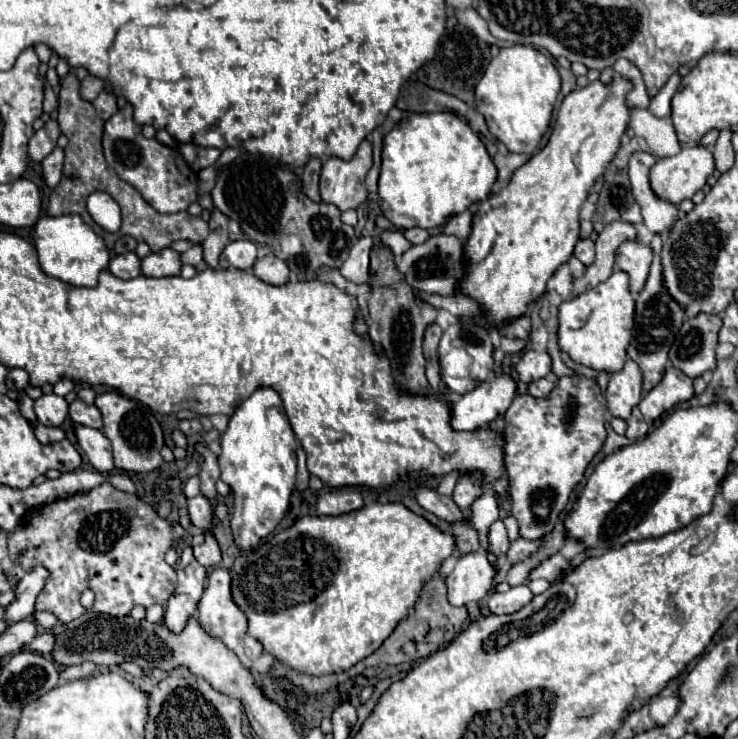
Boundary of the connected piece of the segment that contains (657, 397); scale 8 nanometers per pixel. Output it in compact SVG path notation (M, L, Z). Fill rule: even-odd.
M668 368L662 376L662 380L644 394L638 408L648 424L652 424L656 418L660 418L664 412L674 408L680 402L686 402L694 396L692 390L692 378L688 378L678 368Z

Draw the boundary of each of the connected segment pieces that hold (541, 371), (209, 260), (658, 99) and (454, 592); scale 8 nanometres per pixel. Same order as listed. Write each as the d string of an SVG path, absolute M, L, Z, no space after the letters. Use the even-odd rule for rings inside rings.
M526 350L516 364L520 382L540 380L550 374L550 368L552 368L552 360L548 352L536 352L536 350Z
M214 210L212 216L210 216L210 234L208 238L202 242L202 248L204 248L204 262L212 268L218 266L218 258L222 254L222 248L226 248L228 244L228 218Z
M678 72L672 74L672 76L670 76L670 82L652 98L648 110L650 110L654 116L658 116L658 118L670 116L670 100L672 100L672 96L674 96L680 80L682 80L682 76L680 76Z
M470 552L460 556L454 570L446 578L450 604L466 606L468 602L478 602L490 592L494 576L496 570L486 554Z

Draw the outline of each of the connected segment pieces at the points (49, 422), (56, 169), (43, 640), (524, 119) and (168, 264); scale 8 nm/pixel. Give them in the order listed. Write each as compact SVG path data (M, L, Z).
M46 394L34 402L36 418L44 426L62 426L68 420L68 402L62 396Z
M62 148L52 150L44 160L42 160L42 172L44 172L44 180L50 188L54 188L58 184L58 180L62 178L62 162L64 162L64 152Z
M50 632L36 636L36 638L26 646L26 650L38 652L38 654L42 654L42 656L48 656L52 648L54 648L54 636L52 636Z
M510 46L502 48L488 64L484 76L476 84L476 108L486 118L488 130L510 152L532 154L546 134L552 108L561 89L561 78L554 64L536 48Z
M164 248L162 252L152 252L142 260L142 274L152 278L178 276L180 268L182 268L180 254L172 248Z

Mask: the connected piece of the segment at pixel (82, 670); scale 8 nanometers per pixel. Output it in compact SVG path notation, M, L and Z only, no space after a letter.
M86 662L86 664L78 664L78 666L68 666L60 672L62 680L82 680L82 678L90 678L96 674L96 666Z

